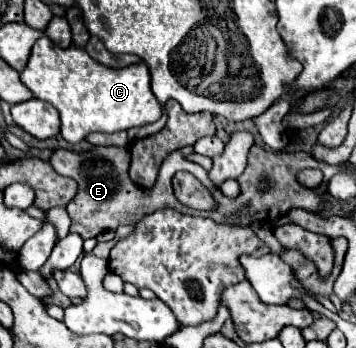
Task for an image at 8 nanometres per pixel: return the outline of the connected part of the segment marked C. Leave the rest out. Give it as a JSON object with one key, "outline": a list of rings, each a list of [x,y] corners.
{"outline":[[[43,36],[35,42],[21,80],[35,98],[47,100],[59,110],[61,136],[71,144],[81,142],[91,132],[121,132],[161,118],[161,104],[151,92],[149,68],[143,62],[119,70],[107,68],[93,60],[85,48],[61,48]]]}

